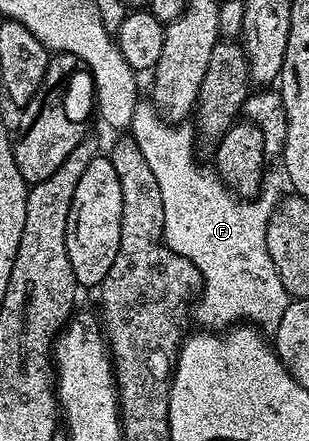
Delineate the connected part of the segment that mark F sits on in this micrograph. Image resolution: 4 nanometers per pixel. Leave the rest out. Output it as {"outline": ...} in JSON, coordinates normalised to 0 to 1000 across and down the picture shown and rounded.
{"outline":[[[482,229],[447,231],[430,259],[424,313],[450,329],[450,347],[476,361],[489,392],[502,392],[528,444],[528,549],[650,615],[650,714],[693,732],[676,737],[715,746],[790,728],[861,753],[893,753],[896,732],[942,685],[916,637],[903,637],[903,619],[890,619],[877,574],[864,574],[858,522],[903,458],[900,444],[858,431],[806,449],[757,440],[686,376],[638,372],[625,345],[631,297],[621,286],[599,286],[524,270]]]}

